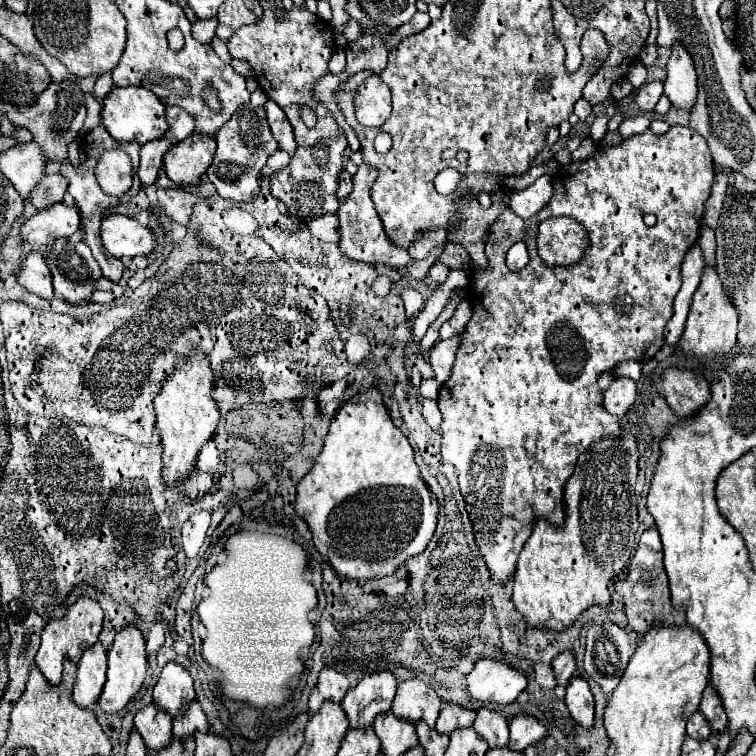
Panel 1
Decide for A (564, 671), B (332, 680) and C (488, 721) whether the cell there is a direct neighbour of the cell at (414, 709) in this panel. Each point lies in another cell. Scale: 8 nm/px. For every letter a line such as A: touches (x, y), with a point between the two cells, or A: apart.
A: apart
B: apart
C: apart

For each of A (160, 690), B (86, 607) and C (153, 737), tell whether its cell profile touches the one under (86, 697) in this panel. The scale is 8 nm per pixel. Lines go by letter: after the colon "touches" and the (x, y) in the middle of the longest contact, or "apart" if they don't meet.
A: apart
B: touches (84, 651)
C: apart

